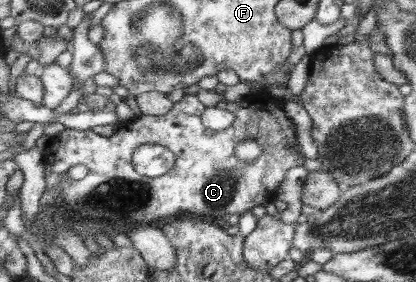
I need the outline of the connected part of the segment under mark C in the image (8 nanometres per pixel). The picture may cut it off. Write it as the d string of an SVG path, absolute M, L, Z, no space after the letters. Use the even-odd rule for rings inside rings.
M266 90L250 93L242 99L241 102L229 102L226 100L220 101L216 104L216 108L222 108L222 110L228 110L228 112L232 112L234 114L233 124L226 128L226 130L222 130L221 132L212 131L210 129L206 129L201 122L201 114L205 106L203 106L202 102L198 99L197 95L187 94L184 95L183 98L175 102L173 107L170 109L170 112L164 114L163 116L151 116L151 115L141 115L134 120L130 120L127 123L124 123L120 126L115 134L112 134L109 138L106 136L100 136L100 134L96 134L92 130L77 130L65 128L63 132L60 132L56 137L51 138L49 145L45 148L44 161L45 161L45 178L46 178L46 189L44 195L41 197L41 209L50 208L50 206L58 206L58 208L62 208L62 212L66 212L66 216L68 216L68 221L71 219L74 221L82 220L90 220L92 224L96 224L97 227L103 227L106 230L107 235L112 238L111 232L120 232L127 233L134 227L134 225L142 225L142 224L152 224L152 220L158 220L158 218L164 218L164 216L178 216L178 214L192 214L192 216L206 216L204 220L208 221L208 216L210 218L222 218L222 216L226 216L226 214L244 214L246 210L251 210L254 206L265 205L268 201L274 201L277 199L277 189L278 186L285 179L286 173L288 173L291 169L294 169L298 166L303 166L305 157L300 152L291 152L293 147L296 147L299 143L297 142L297 129L294 125L294 122L286 116L284 110L282 110L282 100L271 96ZM244 140L256 140L260 147L262 148L262 153L258 158L252 160L251 162L243 162L239 160L235 156L235 149L238 144L241 144ZM154 144L161 145L165 148L168 148L177 158L176 165L169 171L169 173L163 174L162 177L159 178L147 178L141 177L139 175L134 174L134 169L132 167L132 157L138 147L142 147L143 145ZM78 164L82 164L86 166L88 169L88 175L84 176L82 180L72 180L66 175L67 171L70 168L74 168L74 166L78 166Z

